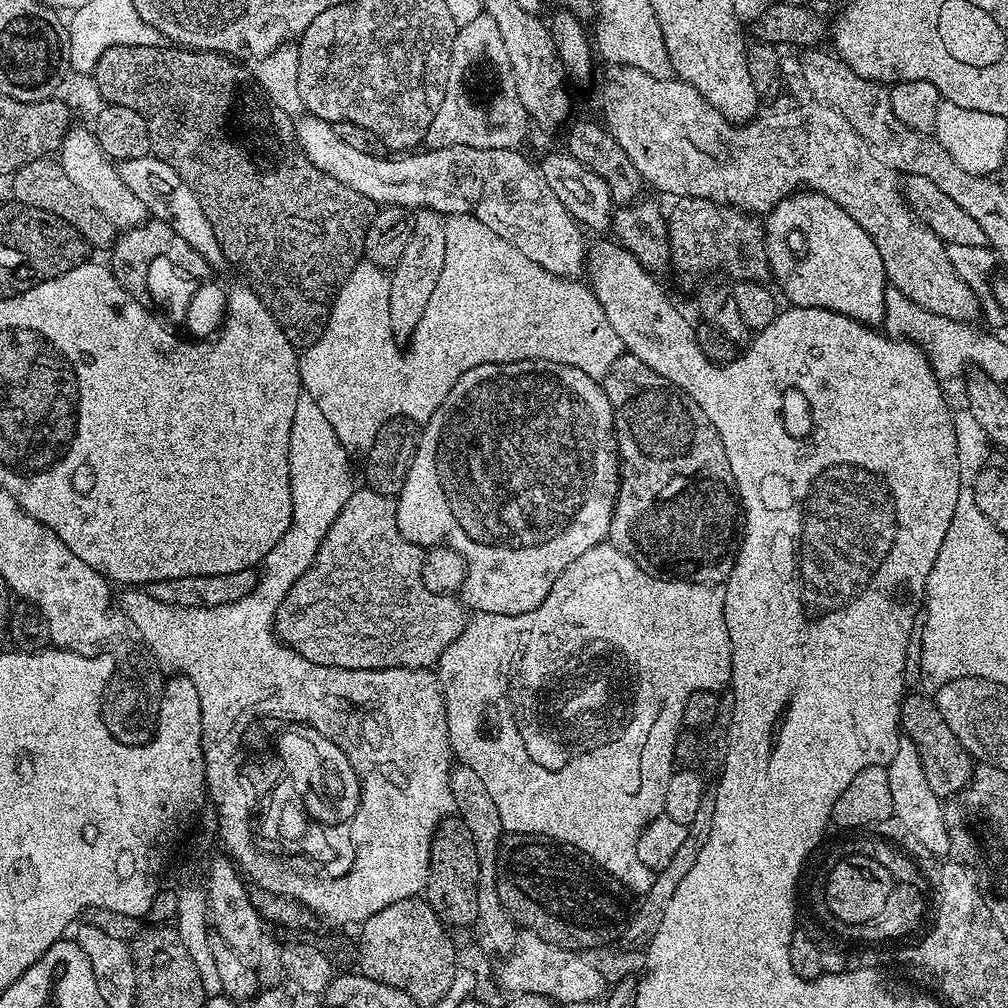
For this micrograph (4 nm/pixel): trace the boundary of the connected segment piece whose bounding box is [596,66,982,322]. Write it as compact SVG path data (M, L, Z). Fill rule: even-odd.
M605 67L600 80L600 93L596 104L604 111L602 117L608 132L638 170L641 181L660 192L669 192L672 198L689 196L698 202L713 200L716 204L733 204L744 212L767 214L778 202L794 192L807 189L820 192L826 198L838 202L866 234L878 246L887 283L917 303L922 310L945 315L946 318L976 322L982 316L982 300L975 290L962 279L958 270L947 257L944 241L935 236L904 203L902 180L895 168L890 167L876 151L830 106L819 102L807 102L785 112L772 112L747 122L727 120L723 114L694 86L685 80L650 78L642 70Z

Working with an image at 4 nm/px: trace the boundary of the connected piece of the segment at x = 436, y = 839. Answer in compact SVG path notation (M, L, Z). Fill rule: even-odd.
M453 814L444 817L432 836L430 862L428 863L428 886L426 899L438 914L440 923L449 929L475 925L478 914L478 850L474 850L474 838L466 822Z

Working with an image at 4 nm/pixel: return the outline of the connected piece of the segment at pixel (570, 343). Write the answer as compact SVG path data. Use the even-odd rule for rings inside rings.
M450 216L445 219L444 225L446 226L446 262L442 266L442 278L438 278L438 286L434 286L434 294L430 294L430 302L426 302L426 310L418 322L416 331L412 333L411 341L407 345L407 348L409 347L408 356L400 356L397 360L392 357L391 346L393 347L393 345L388 341L390 332L383 323L380 323L381 325L360 324L360 284L356 278L344 281L331 301L328 322L324 326L323 334L308 348L303 349L300 356L300 382L303 391L308 392L316 399L322 414L326 414L326 420L330 422L330 426L334 426L334 432L338 434L338 442L342 442L342 446L350 454L367 453L368 447L374 442L376 431L387 420L403 418L412 421L417 426L427 424L434 414L434 410L438 410L438 406L442 406L442 402L446 402L446 394L450 394L450 390L454 390L454 382L458 382L458 378L462 378L462 374L466 374L466 370L474 370L474 366L509 364L519 360L549 360L566 366L574 366L578 370L582 370L582 374L590 374L590 378L603 381L610 366L614 366L618 357L625 355L622 338L618 338L618 334L614 334L614 330L610 326L598 298L592 293L591 287L585 286L583 283L581 283L582 285L576 284L580 282L572 278L550 274L542 266L522 255L519 250L512 248L510 242L498 238L498 234L494 234L494 230L490 230L490 226L486 226L476 216Z

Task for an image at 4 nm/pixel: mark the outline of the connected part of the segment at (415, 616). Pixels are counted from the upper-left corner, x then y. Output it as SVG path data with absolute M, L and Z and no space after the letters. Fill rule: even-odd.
M367 486L357 487L346 506L342 506L342 514L334 518L334 526L330 526L326 538L322 538L310 570L282 598L276 611L277 636L302 658L318 666L346 670L428 670L439 665L446 646L462 634L466 609L455 595L443 596L426 590L426 582L422 582L424 553L421 545L410 542L398 530L393 497L378 494Z

